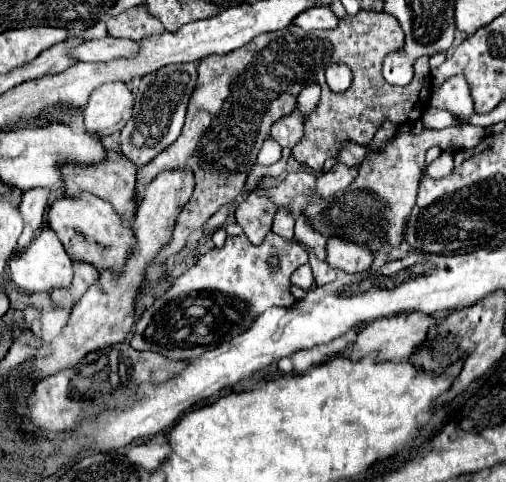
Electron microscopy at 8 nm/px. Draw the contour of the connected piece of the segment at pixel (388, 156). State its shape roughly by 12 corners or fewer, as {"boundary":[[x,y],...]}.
{"boundary":[[482,127],[392,137],[334,199],[302,211],[324,237],[374,253],[404,239],[432,145],[476,147]]}

